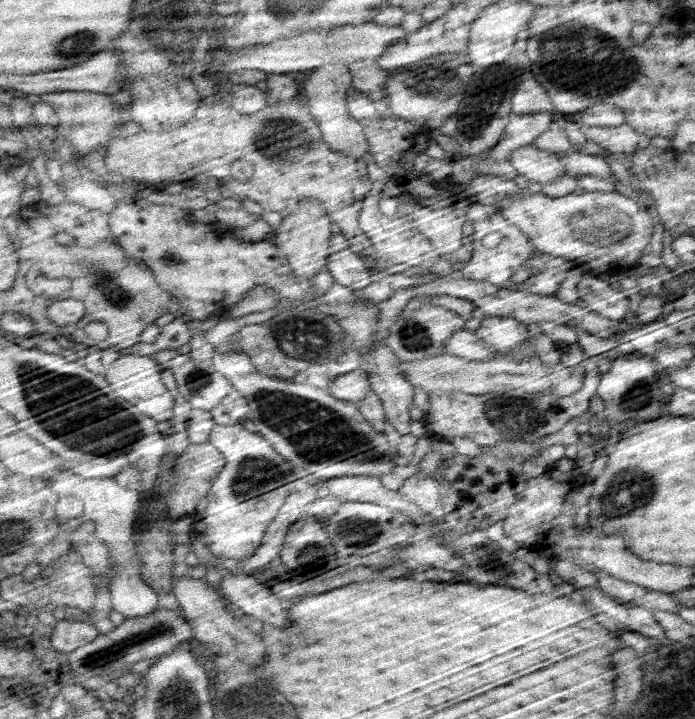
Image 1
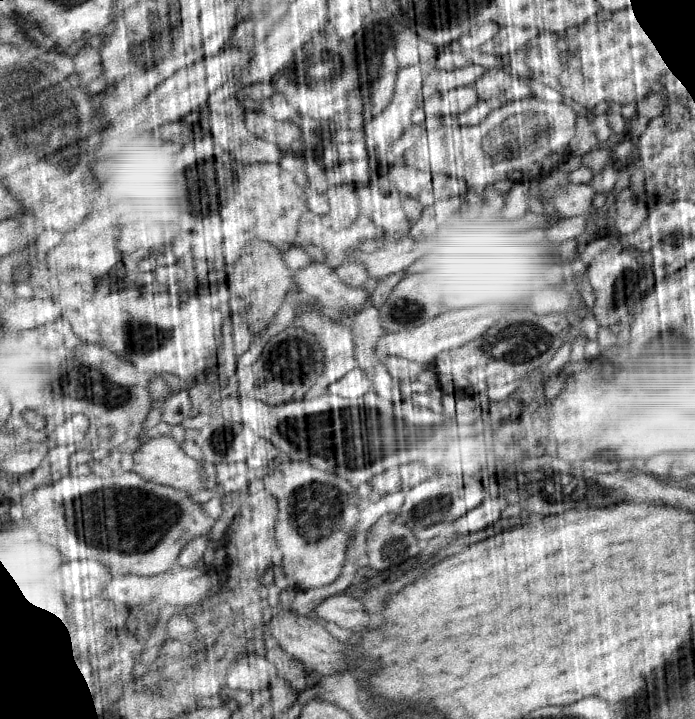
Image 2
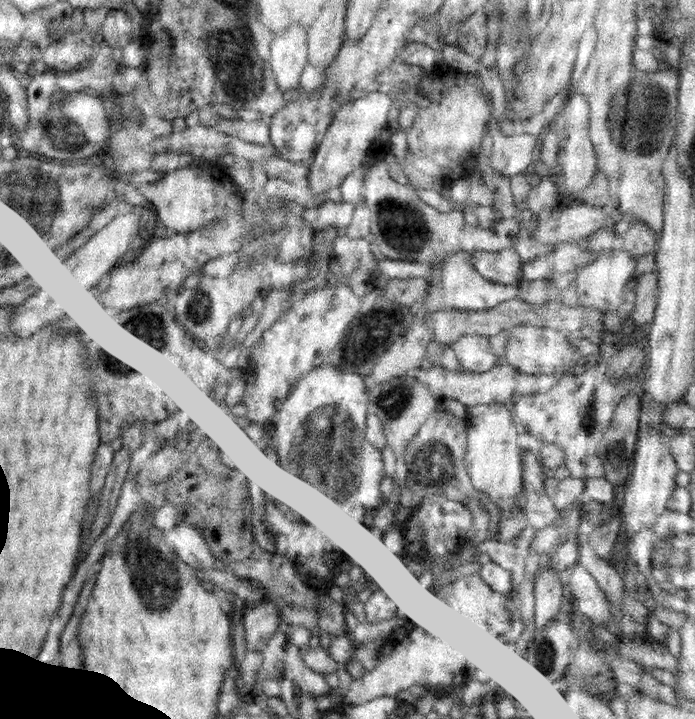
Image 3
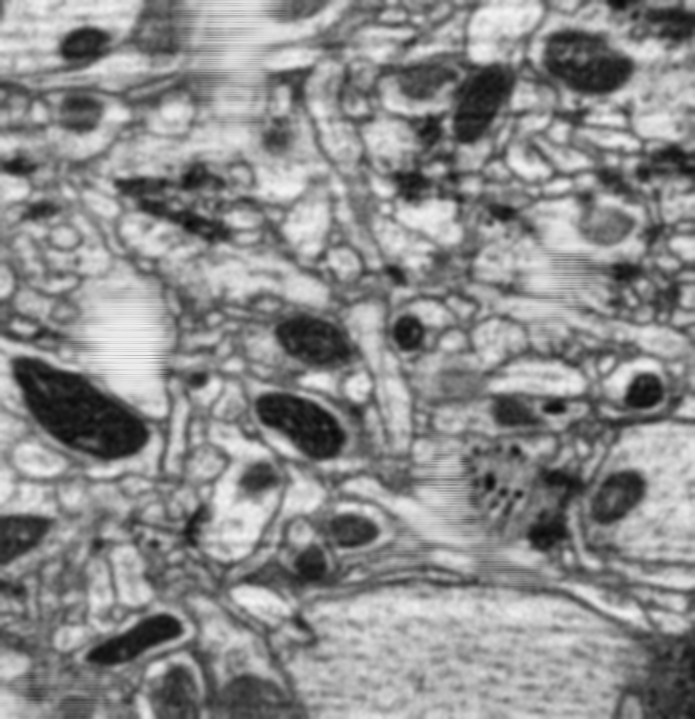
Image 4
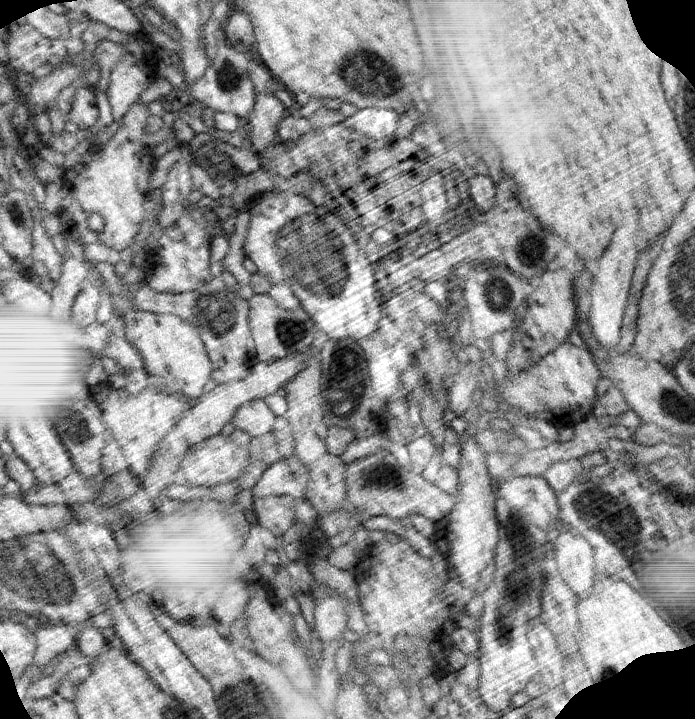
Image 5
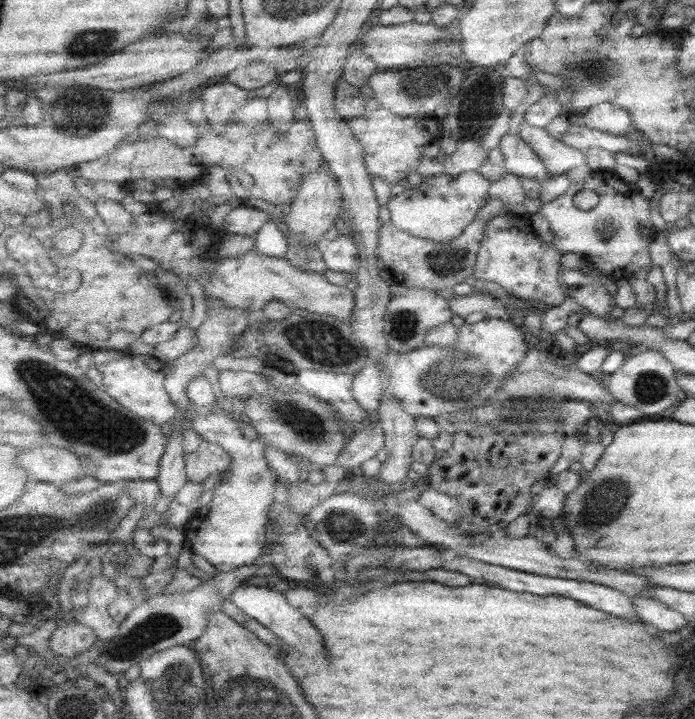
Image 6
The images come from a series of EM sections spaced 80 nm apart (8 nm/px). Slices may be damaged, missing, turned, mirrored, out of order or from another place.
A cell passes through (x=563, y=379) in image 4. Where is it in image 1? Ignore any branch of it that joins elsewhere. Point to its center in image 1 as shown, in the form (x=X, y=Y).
(x=440, y=373)

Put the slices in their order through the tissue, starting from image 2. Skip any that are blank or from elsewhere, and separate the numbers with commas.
2, 1, 4, 6, 5, 3

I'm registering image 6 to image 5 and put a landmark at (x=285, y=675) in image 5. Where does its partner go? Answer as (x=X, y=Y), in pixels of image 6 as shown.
(x=96, y=159)

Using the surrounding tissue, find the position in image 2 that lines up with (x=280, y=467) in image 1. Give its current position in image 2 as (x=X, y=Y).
(x=330, y=485)

